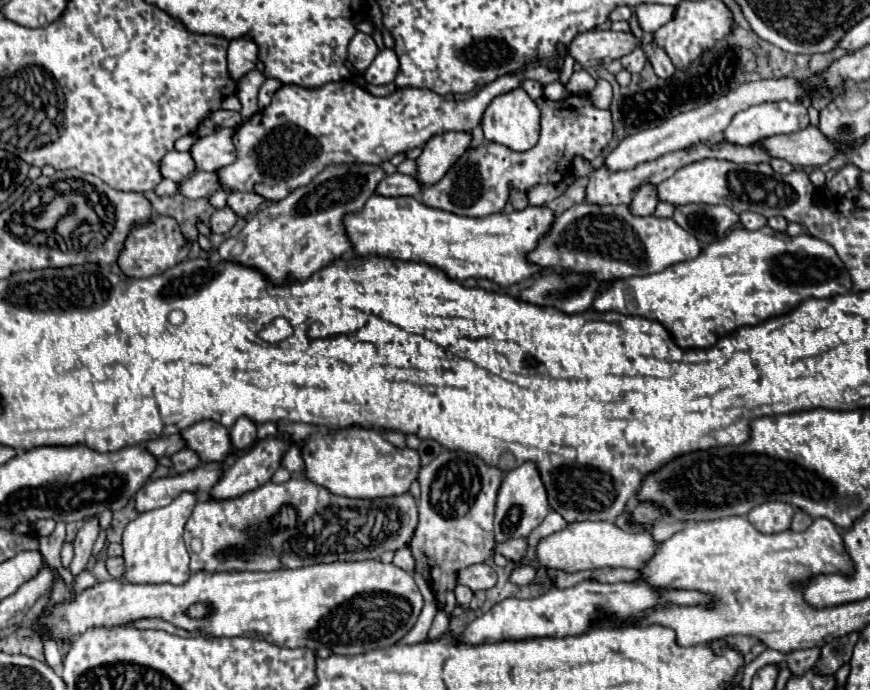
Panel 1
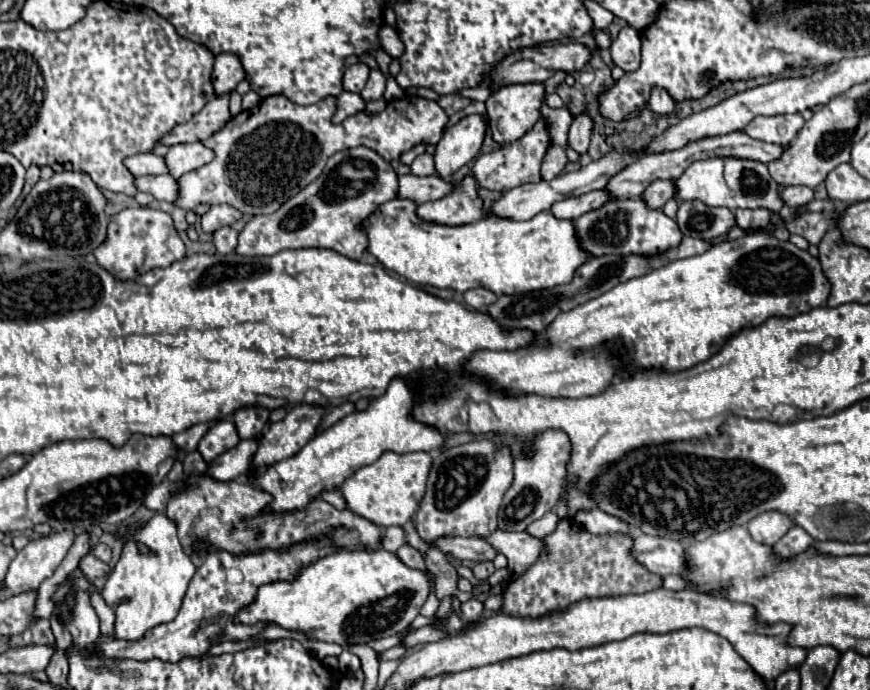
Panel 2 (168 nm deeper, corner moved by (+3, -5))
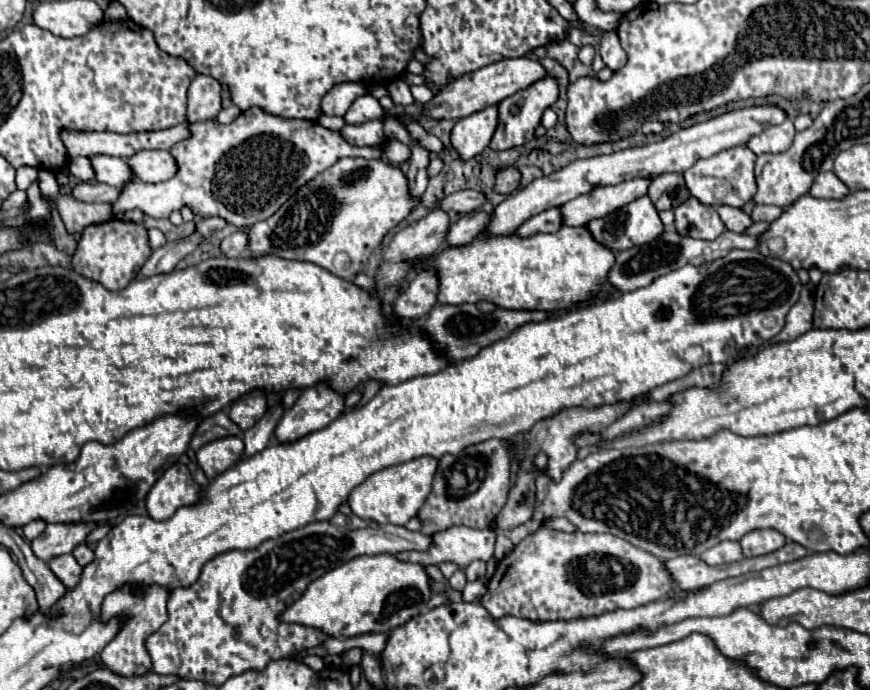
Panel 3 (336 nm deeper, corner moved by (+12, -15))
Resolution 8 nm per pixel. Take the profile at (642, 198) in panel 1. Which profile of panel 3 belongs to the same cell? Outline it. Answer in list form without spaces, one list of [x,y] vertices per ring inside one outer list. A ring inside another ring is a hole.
[[[662,173],[652,179],[648,187],[648,197],[658,211],[676,209],[690,197],[690,191],[684,183],[682,173]]]

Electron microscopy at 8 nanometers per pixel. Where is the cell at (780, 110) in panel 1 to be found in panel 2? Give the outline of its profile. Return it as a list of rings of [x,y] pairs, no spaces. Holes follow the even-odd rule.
[[[773,115],[773,117],[755,117],[743,133],[753,139],[761,139],[767,143],[791,143],[803,127],[803,117],[795,115]]]

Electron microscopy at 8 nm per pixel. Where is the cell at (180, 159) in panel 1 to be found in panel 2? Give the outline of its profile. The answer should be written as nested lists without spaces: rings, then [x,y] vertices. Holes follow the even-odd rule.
[[[139,153],[135,157],[127,157],[125,165],[137,177],[139,175],[167,175],[169,173],[165,159],[159,155],[153,155],[153,153]]]

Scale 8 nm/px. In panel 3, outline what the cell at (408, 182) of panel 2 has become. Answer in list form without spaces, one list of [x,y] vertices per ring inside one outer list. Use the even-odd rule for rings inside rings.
[[[458,191],[458,193],[452,193],[450,197],[444,197],[440,201],[440,207],[444,211],[460,211],[460,213],[472,213],[476,209],[480,209],[484,203],[486,203],[486,195],[480,193],[480,191]]]

